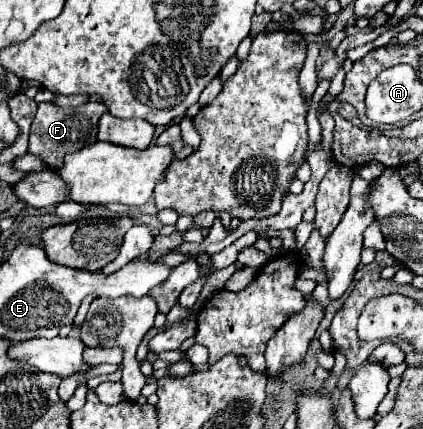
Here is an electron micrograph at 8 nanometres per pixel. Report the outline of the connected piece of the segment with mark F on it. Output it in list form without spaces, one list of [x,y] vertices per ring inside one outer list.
[[[52,102],[38,104],[36,118],[30,128],[30,154],[42,156],[50,168],[60,168],[66,152],[76,152],[96,140],[98,120],[108,108],[102,102],[86,102],[76,108],[60,108]]]

